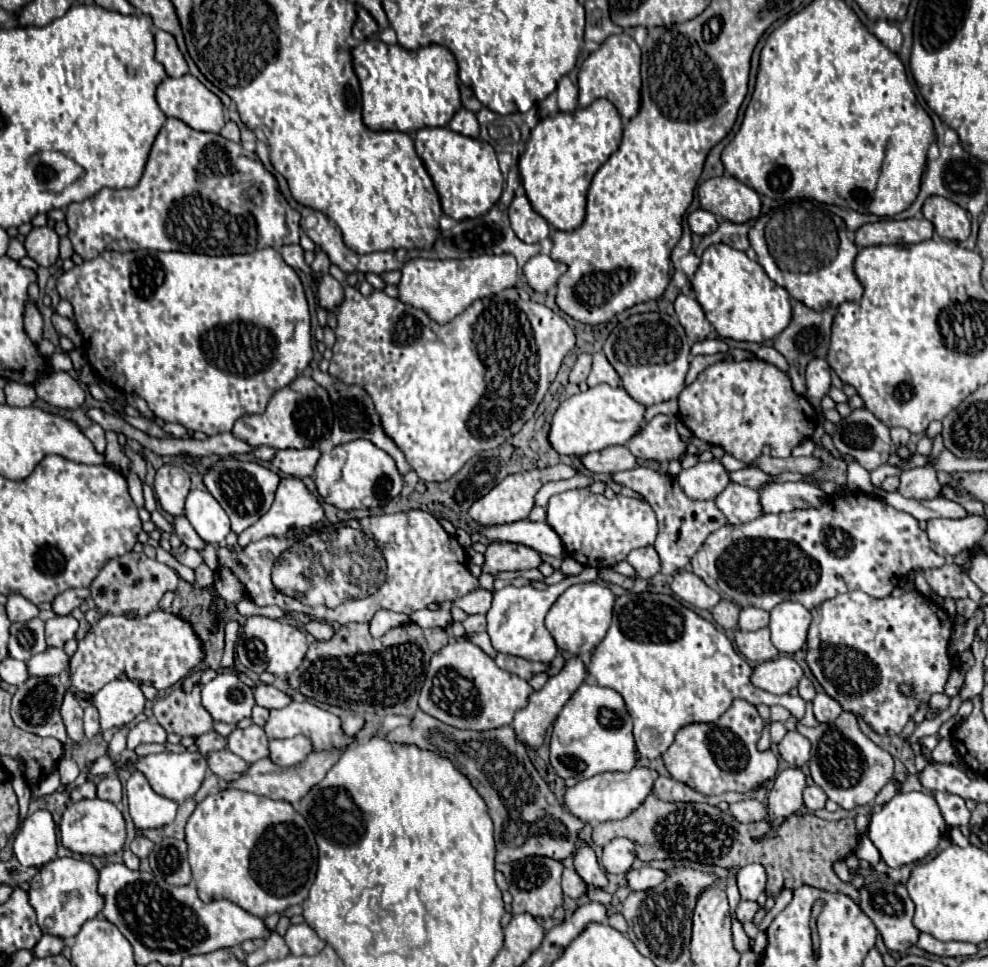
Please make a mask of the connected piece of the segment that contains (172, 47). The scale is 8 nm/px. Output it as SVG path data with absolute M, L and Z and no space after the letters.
M155 30L155 46L157 46L157 52L155 52L155 58L165 66L167 74L169 76L183 76L189 72L189 66L175 42L175 38L169 34L169 32L163 32L163 30Z

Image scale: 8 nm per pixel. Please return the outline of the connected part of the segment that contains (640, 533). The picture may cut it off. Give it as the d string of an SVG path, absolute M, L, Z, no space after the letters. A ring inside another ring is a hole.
M587 488L553 494L547 504L547 524L559 534L565 552L571 558L597 570L615 566L625 560L631 550L653 544L657 536L657 518L645 502L625 498L623 494L609 500Z

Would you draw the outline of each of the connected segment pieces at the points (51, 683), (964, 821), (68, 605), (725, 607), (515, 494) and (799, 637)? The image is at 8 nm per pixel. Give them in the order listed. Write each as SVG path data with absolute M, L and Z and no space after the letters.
M31 676L13 694L11 716L13 716L15 726L25 732L37 734L37 736L51 736L51 738L57 738L59 742L67 742L67 732L65 732L65 726L63 726L63 720L59 714L61 700L63 700L65 692L67 692L67 688L65 688L61 676L47 676L47 678Z
M935 792L935 800L941 808L943 820L947 826L967 826L971 812L965 806L965 800L961 796L949 794L949 792Z
M71 588L71 590L65 590L61 594L57 594L51 602L51 608L57 616L67 616L71 614L75 608L81 606L81 602L89 596L89 590L87 588Z
M721 600L713 610L713 620L721 626L721 628L737 628L737 620L739 620L739 612L741 608L735 606L729 600Z
M557 464L551 468L543 468L543 470L529 470L529 472L521 472L521 474L509 474L505 480L495 484L485 496L477 498L471 504L469 516L481 524L509 524L509 522L523 520L529 516L529 512L535 504L535 494L545 482L573 478L575 474L577 474L577 470L571 466L565 466L565 464Z
M781 602L769 614L769 630L773 646L779 652L793 654L803 648L807 640L807 628L811 624L811 612L797 602Z

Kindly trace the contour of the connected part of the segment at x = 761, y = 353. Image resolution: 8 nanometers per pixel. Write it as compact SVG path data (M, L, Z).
M761 346L761 348L755 352L755 356L759 356L761 360L777 366L781 372L789 374L789 364L785 364L785 358L783 358L775 348L771 348L771 346Z

